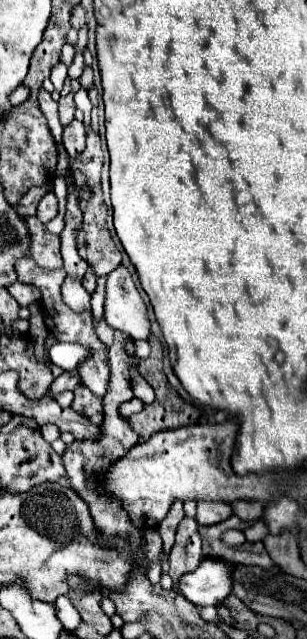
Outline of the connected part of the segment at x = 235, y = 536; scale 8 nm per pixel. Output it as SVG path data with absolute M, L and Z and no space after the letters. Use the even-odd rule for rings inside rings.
M232 529L222 535L222 540L229 546L240 546L246 542L245 535L242 531Z

